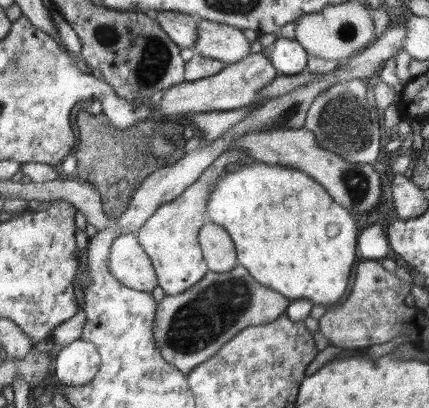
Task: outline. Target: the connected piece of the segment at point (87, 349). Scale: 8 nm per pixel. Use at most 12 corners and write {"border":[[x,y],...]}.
{"border":[[78,339],[58,352],[54,376],[82,387],[100,365],[98,347]]}

